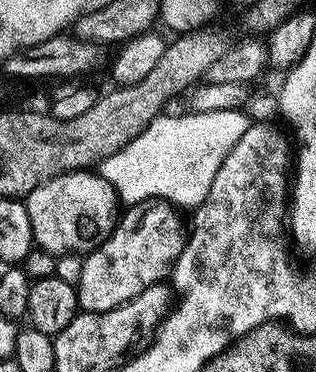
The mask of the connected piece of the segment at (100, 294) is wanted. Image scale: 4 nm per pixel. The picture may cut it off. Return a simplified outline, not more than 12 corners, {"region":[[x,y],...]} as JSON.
{"region":[[168,211],[119,217],[81,259],[85,313],[165,283],[186,247]]}

